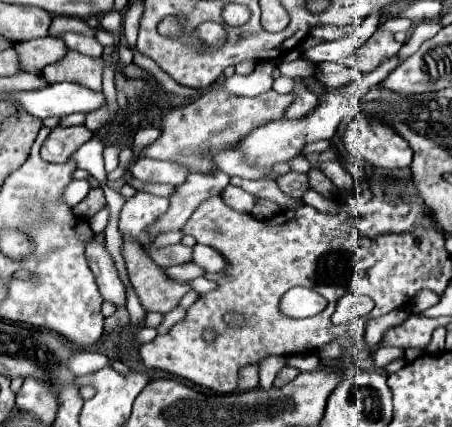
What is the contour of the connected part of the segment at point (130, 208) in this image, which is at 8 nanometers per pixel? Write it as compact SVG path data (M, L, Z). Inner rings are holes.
M137 192L135 196L127 198L121 216L119 216L119 230L127 232L127 236L135 236L143 246L149 246L155 238L149 236L149 228L155 224L155 220L167 212L169 200L159 198L147 192Z

